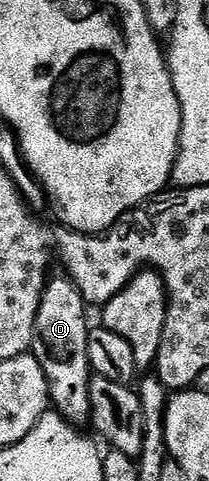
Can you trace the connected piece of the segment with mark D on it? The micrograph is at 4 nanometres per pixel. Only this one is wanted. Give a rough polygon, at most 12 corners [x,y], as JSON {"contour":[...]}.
{"contour":[[66,274],[43,287],[30,346],[50,407],[91,423],[88,305]]}

